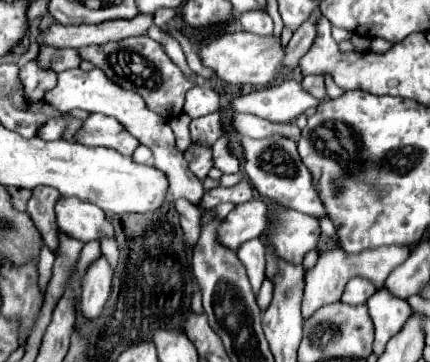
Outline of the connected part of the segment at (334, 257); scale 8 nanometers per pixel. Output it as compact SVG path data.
M386 246L386 248L376 248L376 250L366 250L360 254L344 254L342 248L330 248L320 252L318 262L306 270L306 288L304 288L304 300L302 300L302 316L310 318L318 308L322 308L324 304L332 304L338 302L344 286L350 278L354 276L362 276L366 280L370 280L376 288L384 286L384 280L388 278L388 274L400 266L406 258L410 256L410 248L408 246Z

